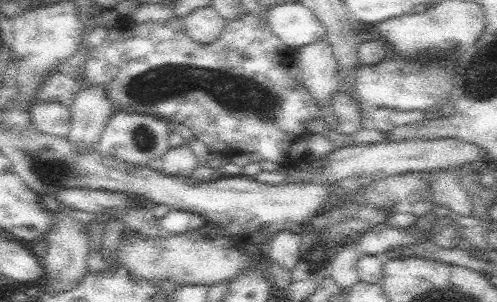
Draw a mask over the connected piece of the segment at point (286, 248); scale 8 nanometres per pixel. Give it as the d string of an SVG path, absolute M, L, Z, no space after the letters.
M293 231L278 232L270 242L270 250L268 258L274 260L275 264L293 270L300 257L300 246L302 243L302 236Z

